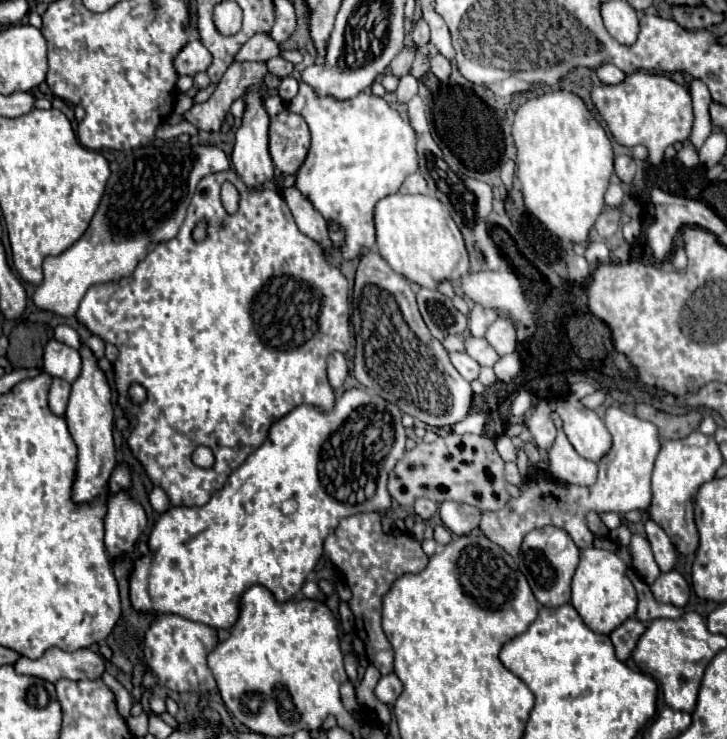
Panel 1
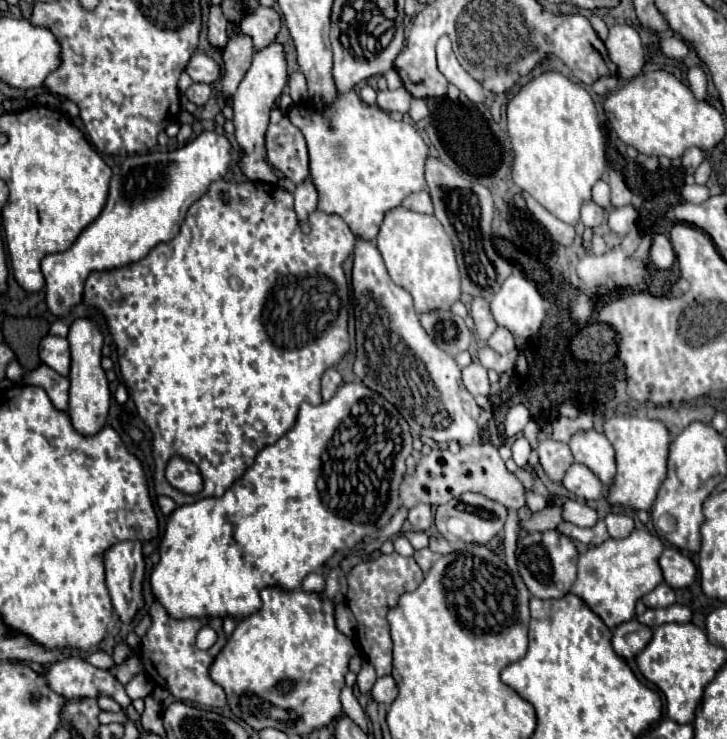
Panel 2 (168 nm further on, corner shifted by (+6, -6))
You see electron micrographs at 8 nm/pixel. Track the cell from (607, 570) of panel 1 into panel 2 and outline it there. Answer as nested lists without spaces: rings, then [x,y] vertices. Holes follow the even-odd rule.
[[[634,529],[624,539],[610,537],[602,545],[590,547],[584,555],[580,555],[578,579],[570,591],[582,597],[590,605],[590,609],[600,615],[600,619],[610,629],[614,629],[634,617],[634,605],[642,595],[664,583],[664,575],[658,563],[662,551],[662,539],[648,529]]]

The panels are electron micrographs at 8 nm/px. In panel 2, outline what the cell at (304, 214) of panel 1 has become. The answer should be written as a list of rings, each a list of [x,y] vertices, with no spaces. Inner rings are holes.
[[[306,179],[304,183],[300,183],[294,191],[294,199],[296,199],[296,213],[298,213],[298,219],[300,219],[300,225],[302,225],[302,231],[308,233],[310,227],[306,223],[308,215],[312,211],[316,211],[316,203],[318,203],[318,191],[312,183],[312,179]]]

